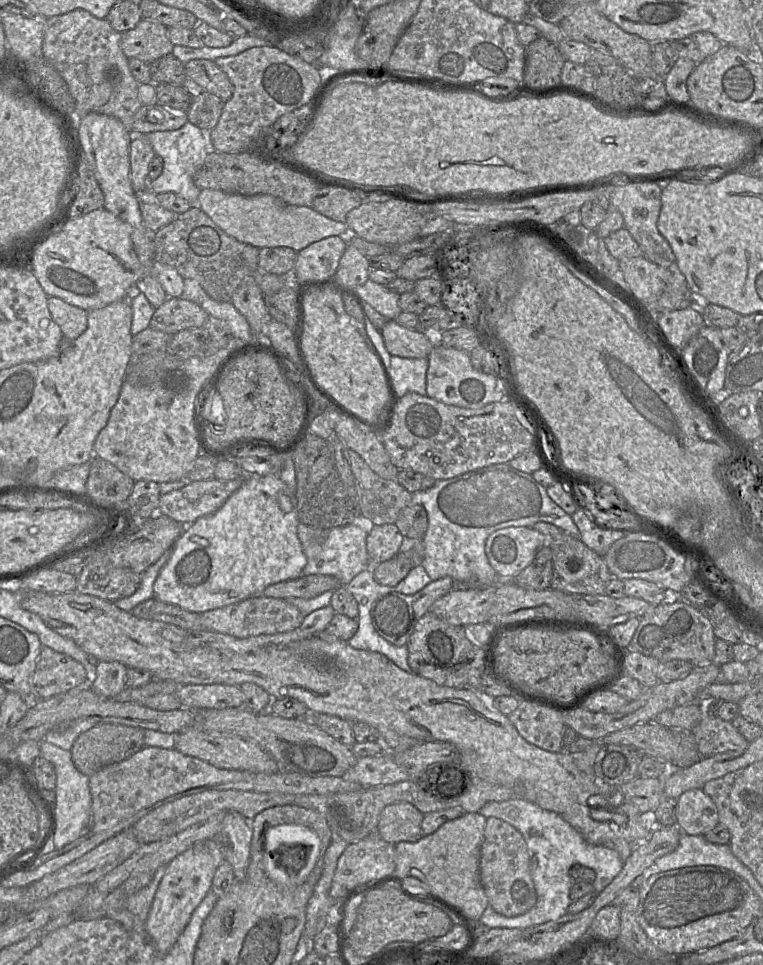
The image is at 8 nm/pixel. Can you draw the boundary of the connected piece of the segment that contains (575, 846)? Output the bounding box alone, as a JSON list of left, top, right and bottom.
[478,799,623,928]

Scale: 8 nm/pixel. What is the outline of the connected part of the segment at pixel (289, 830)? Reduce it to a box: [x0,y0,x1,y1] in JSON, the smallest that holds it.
[264,824,323,878]

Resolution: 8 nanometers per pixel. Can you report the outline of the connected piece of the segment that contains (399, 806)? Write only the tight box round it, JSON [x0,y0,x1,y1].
[377,802,424,842]

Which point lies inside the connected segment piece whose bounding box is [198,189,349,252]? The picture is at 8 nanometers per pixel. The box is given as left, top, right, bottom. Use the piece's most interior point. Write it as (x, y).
(262, 220)

